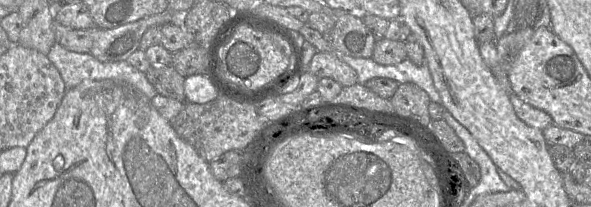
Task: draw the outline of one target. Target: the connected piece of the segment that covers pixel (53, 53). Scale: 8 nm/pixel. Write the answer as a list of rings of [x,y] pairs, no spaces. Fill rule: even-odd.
[[[58,42],[54,43],[47,56],[60,72],[67,89],[85,80],[114,79],[133,86],[149,99],[158,94],[145,72],[138,70],[126,60],[103,62],[89,52],[73,52]]]

